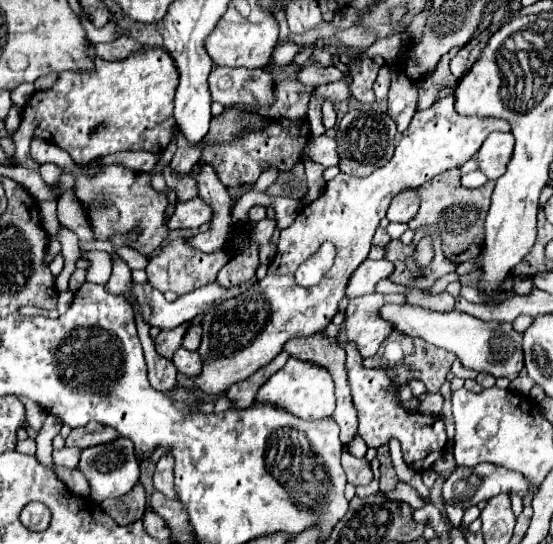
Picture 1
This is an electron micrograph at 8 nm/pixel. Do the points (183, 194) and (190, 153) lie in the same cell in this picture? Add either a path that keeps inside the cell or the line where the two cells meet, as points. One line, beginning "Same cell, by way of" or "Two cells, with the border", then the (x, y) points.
Two cells, with the border (169, 166), (171, 173), (175, 177), (181, 178), (190, 173), (194, 164), (201, 161)

